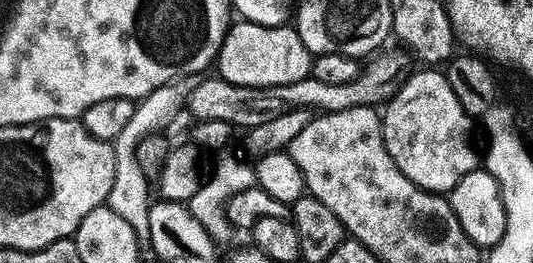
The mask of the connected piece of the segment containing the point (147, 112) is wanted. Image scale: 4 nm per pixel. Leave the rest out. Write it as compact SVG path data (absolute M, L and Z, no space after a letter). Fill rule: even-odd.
M187 76L185 79L175 80L160 89L154 90L152 93L139 100L135 106L131 120L128 121L127 127L120 133L120 136L113 140L112 158L114 168L116 169L116 177L113 178L112 189L109 190L109 197L106 205L112 209L114 213L119 213L136 233L139 242L149 242L151 229L149 228L148 213L152 196L148 191L150 181L144 177L144 171L140 167L140 161L136 158L136 148L144 139L150 135L157 135L165 132L166 127L170 126L181 113L185 110L189 102L190 93L198 85L199 80L195 76Z

